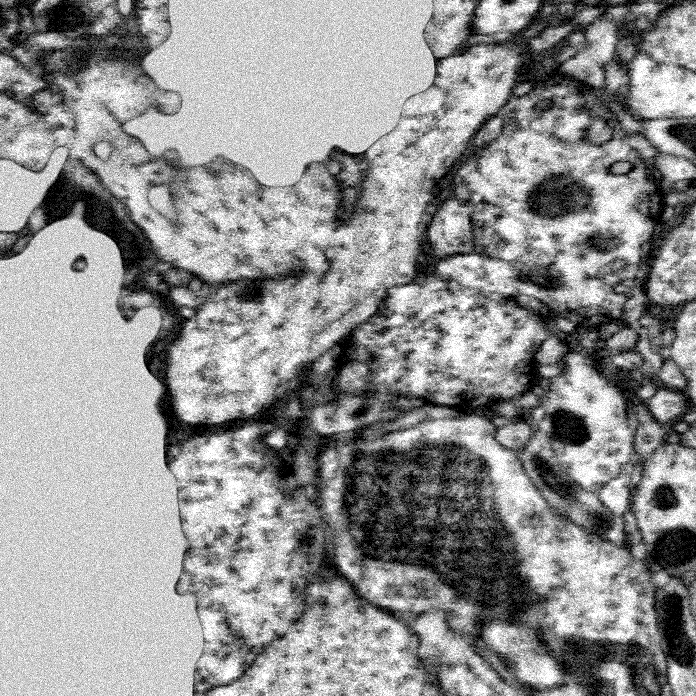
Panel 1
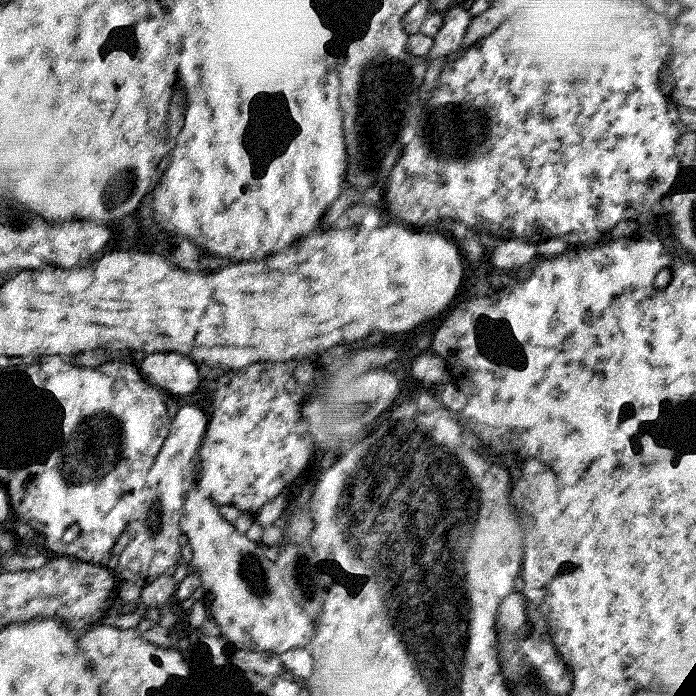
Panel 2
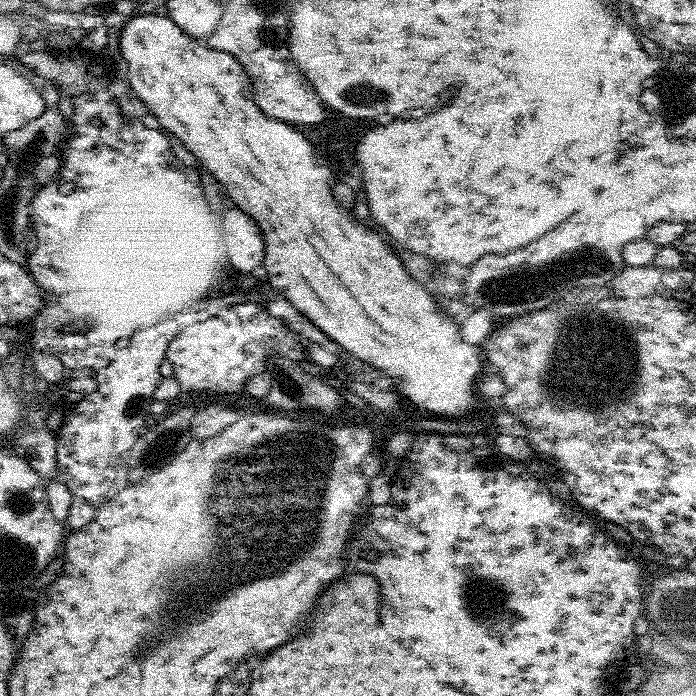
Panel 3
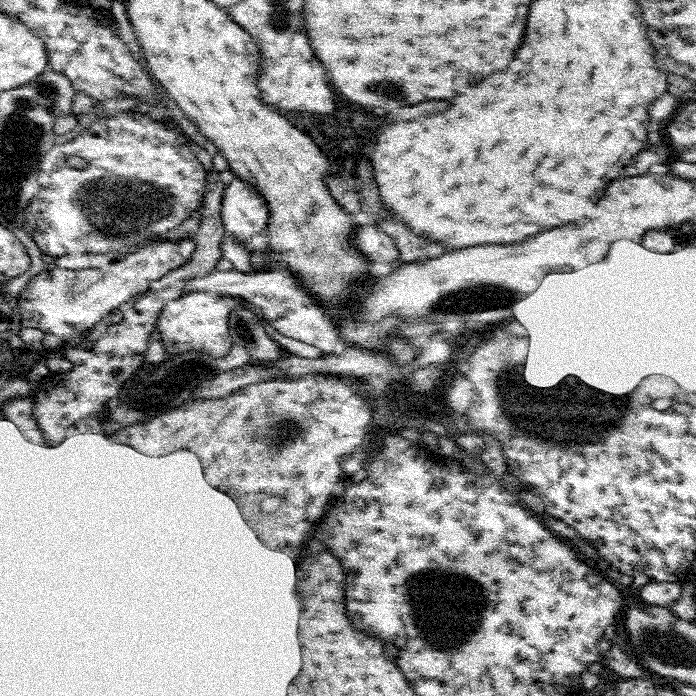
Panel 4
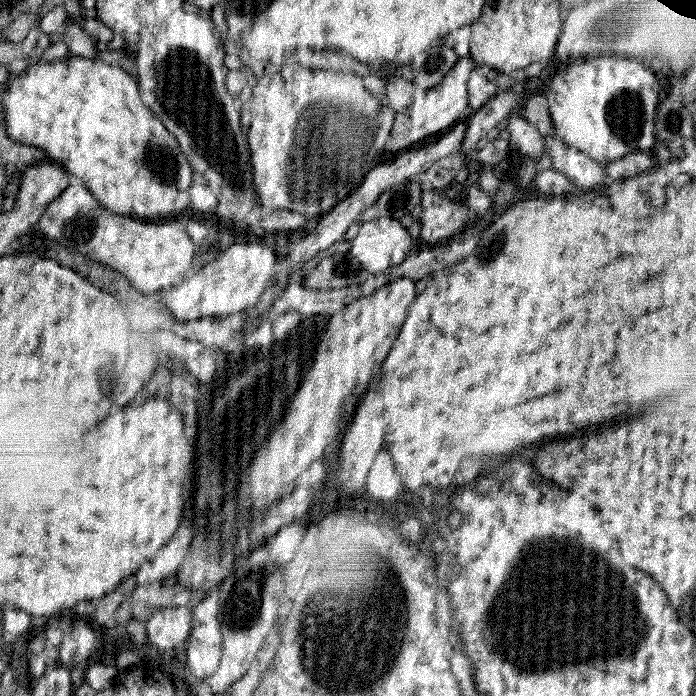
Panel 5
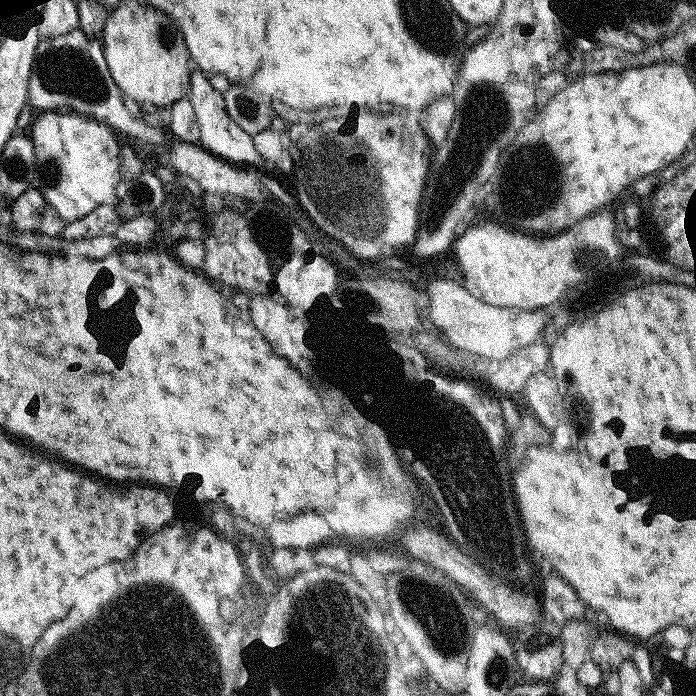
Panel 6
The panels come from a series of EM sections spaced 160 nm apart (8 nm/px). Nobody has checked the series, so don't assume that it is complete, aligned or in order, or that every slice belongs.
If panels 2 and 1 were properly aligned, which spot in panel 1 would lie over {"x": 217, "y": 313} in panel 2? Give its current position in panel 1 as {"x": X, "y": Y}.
{"x": 368, "y": 228}

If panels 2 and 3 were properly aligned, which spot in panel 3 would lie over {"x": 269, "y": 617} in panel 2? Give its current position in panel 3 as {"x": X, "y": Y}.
{"x": 91, "y": 467}

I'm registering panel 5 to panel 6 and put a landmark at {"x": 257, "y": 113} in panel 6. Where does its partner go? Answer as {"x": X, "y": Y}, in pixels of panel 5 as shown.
{"x": 414, "y": 77}

